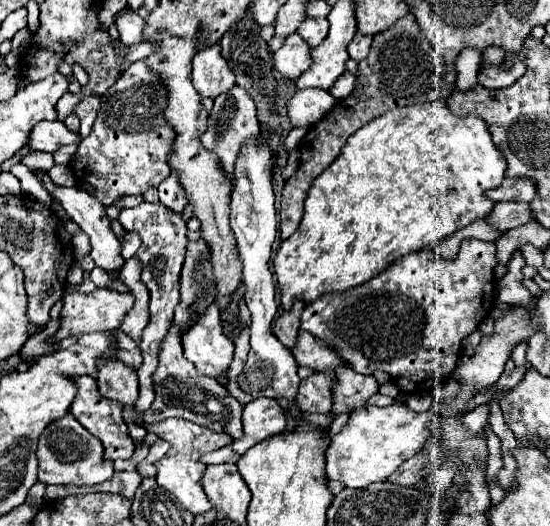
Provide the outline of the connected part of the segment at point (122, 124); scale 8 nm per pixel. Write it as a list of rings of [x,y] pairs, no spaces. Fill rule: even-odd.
[[[144,59],[134,61],[122,77],[100,97],[98,117],[92,133],[80,141],[70,161],[78,183],[90,183],[94,197],[108,205],[122,195],[142,195],[150,187],[158,187],[170,175],[168,159],[174,153],[174,129],[166,123],[164,109],[168,105],[162,77],[154,73]]]

